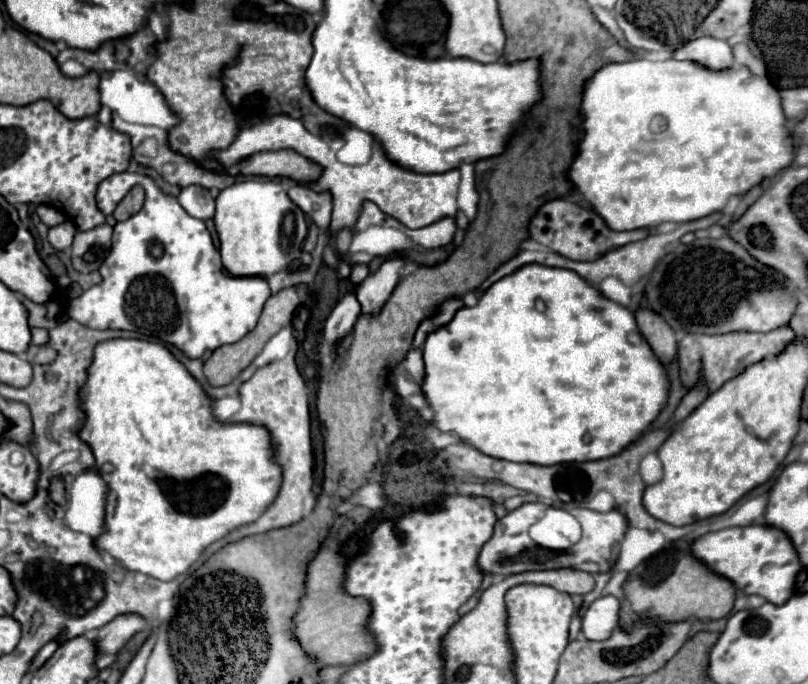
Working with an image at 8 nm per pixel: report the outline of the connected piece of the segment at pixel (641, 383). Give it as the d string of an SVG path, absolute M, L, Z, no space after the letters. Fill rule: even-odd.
M527 264L525 268L503 276L491 288L487 288L485 294L479 298L477 306L463 306L461 310L457 310L449 324L427 334L423 344L425 376L421 384L421 394L425 396L427 406L435 414L431 426L439 428L441 432L455 432L465 444L477 448L479 452L509 462L531 462L545 466L615 456L617 452L621 452L621 448L625 448L625 444L629 444L629 440L637 440L637 436L657 418L659 410L667 402L665 368L661 368L661 362L653 356L653 352L649 352L649 344L641 340L641 334L637 334L637 342L633 342L635 330L635 316L627 308L601 296L597 288L585 284L585 280L581 280L581 276L577 276L575 272L565 272L563 268L541 268L541 264Z

